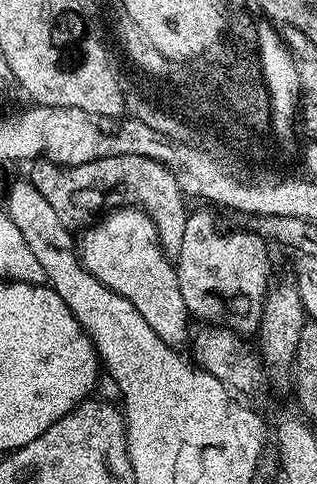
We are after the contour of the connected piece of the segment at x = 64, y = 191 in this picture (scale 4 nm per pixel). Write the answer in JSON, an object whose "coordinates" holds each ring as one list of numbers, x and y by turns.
{"coordinates":[[113,155,80,165,58,165,52,161,36,159,30,162,29,169,29,180,33,187,45,195,49,207,57,211,61,223,68,229,82,230,104,211,116,207,138,207,153,219,159,232,159,245,164,253,178,255,181,251,189,201,177,179,173,179,171,172,157,159,145,159,145,155]]}

